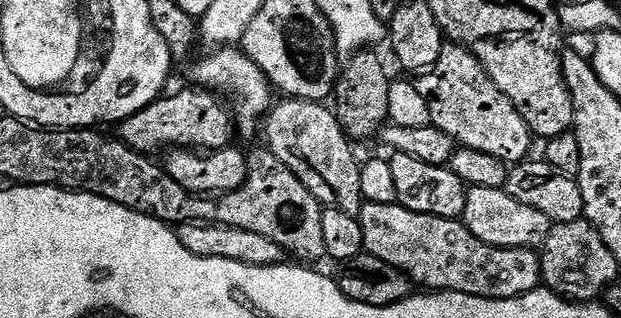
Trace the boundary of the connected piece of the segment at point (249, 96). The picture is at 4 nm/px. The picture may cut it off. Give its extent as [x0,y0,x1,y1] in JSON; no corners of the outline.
[191,48,273,138]

